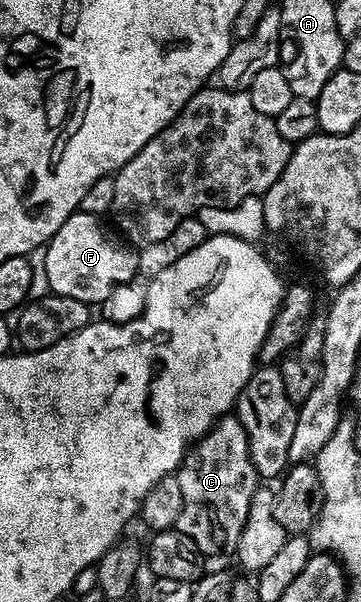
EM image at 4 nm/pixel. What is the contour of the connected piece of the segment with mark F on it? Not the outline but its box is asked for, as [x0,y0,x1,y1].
[43,209,139,305]

